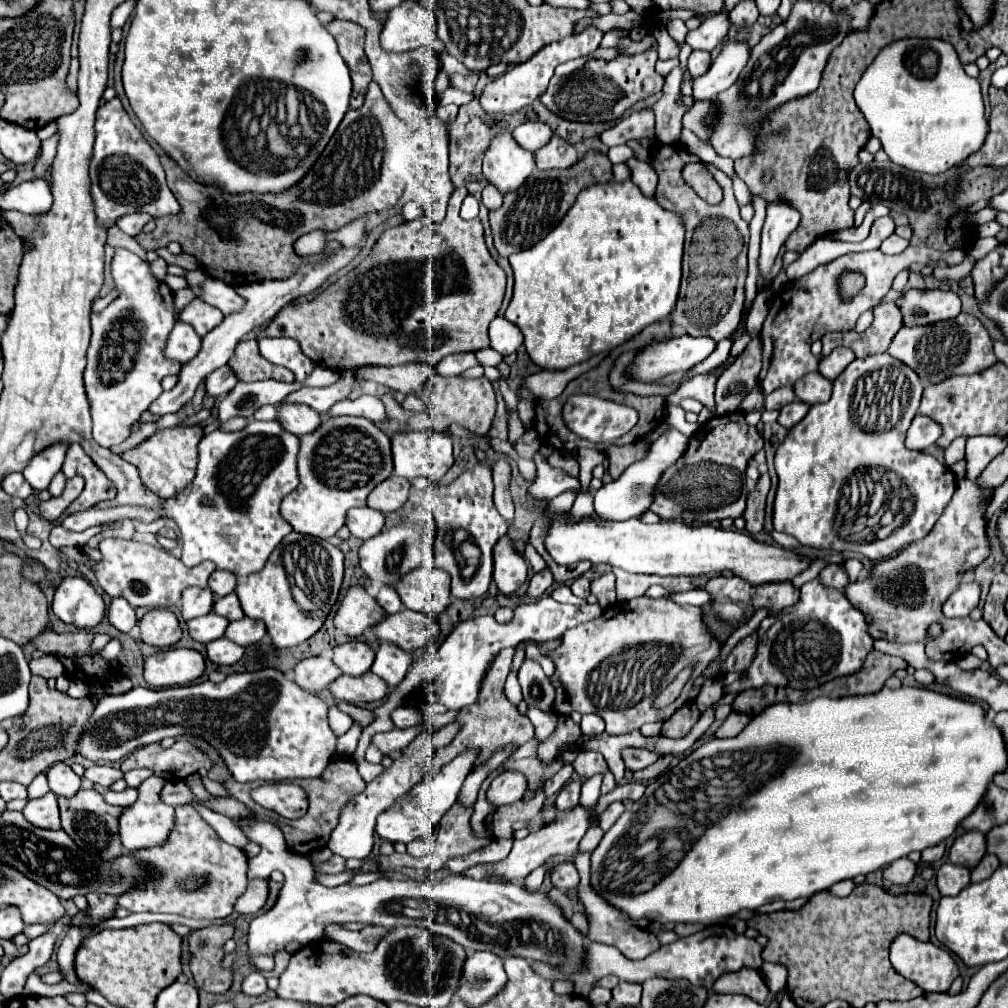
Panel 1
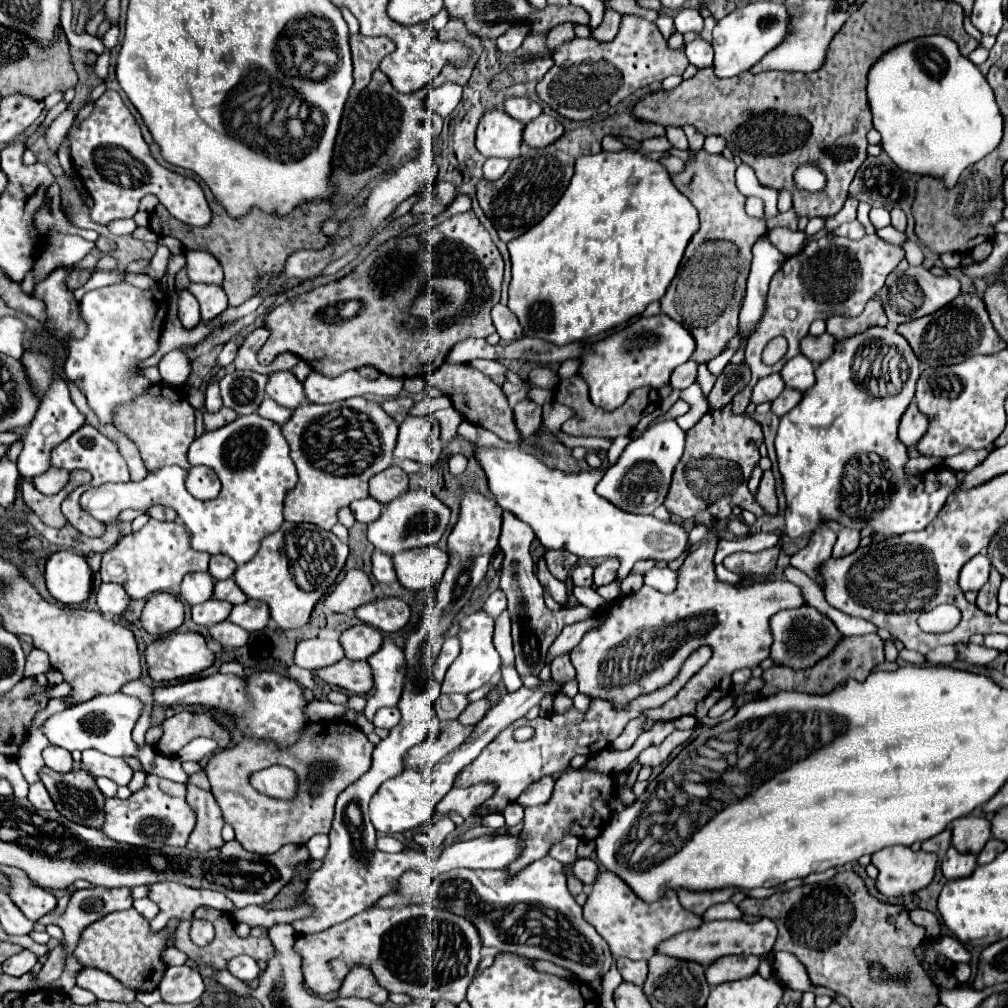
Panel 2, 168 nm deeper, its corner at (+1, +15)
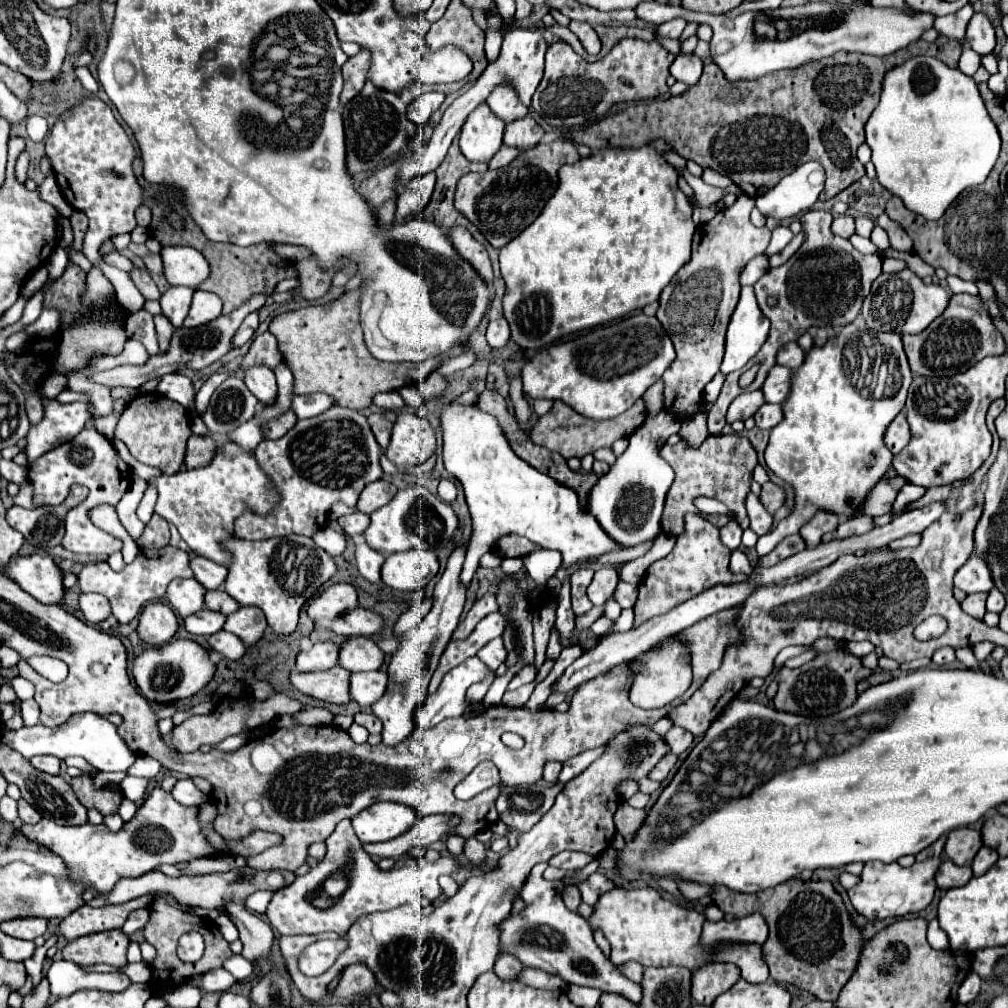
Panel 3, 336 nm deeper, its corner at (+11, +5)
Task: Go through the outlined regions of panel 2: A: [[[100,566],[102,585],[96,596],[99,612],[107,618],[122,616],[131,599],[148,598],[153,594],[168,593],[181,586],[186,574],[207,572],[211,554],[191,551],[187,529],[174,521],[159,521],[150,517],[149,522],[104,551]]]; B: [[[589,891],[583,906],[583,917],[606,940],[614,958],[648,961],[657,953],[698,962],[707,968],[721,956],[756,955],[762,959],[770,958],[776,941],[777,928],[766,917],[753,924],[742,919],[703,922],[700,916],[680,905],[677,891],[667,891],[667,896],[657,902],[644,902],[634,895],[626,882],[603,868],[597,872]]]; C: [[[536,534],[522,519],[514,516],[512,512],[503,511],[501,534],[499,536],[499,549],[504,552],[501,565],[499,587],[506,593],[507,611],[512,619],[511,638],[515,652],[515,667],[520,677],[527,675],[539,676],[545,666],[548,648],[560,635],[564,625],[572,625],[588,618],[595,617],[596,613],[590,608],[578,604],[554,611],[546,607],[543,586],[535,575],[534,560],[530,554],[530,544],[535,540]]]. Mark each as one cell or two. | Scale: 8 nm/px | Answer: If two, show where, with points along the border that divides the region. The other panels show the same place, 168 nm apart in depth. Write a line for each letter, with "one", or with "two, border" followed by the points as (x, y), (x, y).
A: two, border (102, 583), (107, 581), (119, 583), (131, 598)
B: two, border (703, 923), (677, 931), (667, 937), (655, 948), (656, 952)
C: one

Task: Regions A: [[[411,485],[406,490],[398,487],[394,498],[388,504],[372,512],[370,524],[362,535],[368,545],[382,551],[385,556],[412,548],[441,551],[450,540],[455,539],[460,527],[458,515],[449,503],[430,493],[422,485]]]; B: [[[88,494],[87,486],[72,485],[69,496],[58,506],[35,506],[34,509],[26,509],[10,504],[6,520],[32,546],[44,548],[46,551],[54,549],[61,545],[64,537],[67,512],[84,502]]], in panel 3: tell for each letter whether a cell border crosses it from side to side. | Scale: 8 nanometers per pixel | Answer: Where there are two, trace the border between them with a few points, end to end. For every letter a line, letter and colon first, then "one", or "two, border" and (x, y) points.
A: one
B: one

